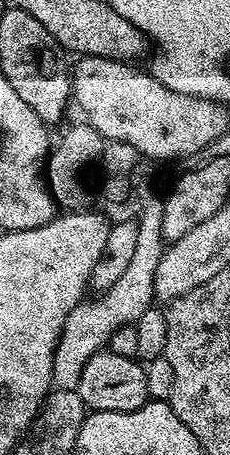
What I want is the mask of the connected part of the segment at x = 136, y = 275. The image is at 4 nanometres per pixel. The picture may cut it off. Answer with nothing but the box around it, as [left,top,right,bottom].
[54,260,155,391]

